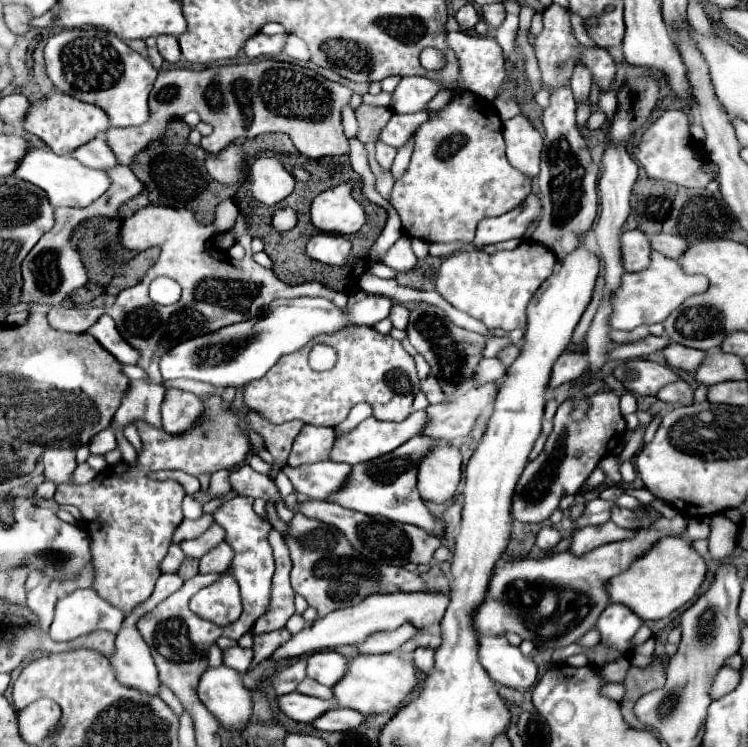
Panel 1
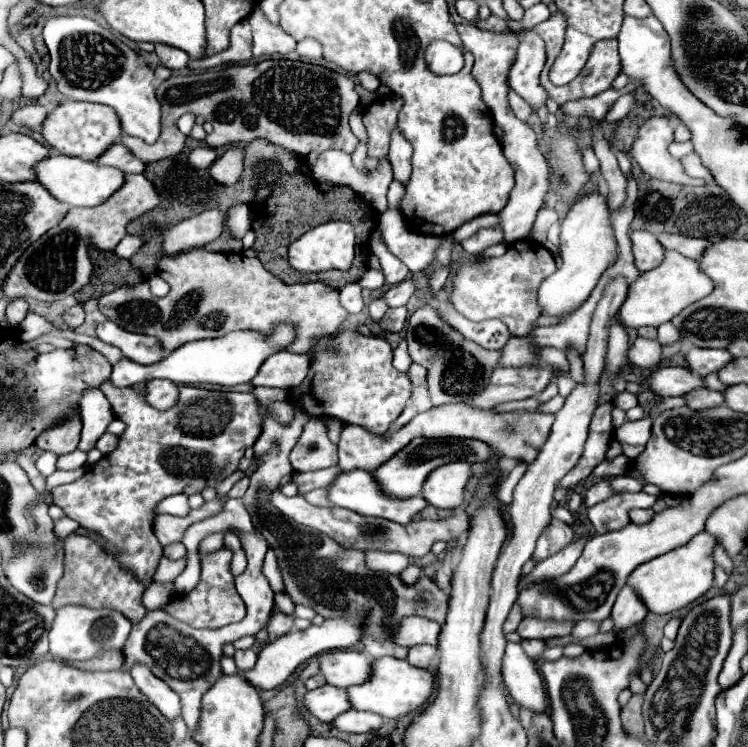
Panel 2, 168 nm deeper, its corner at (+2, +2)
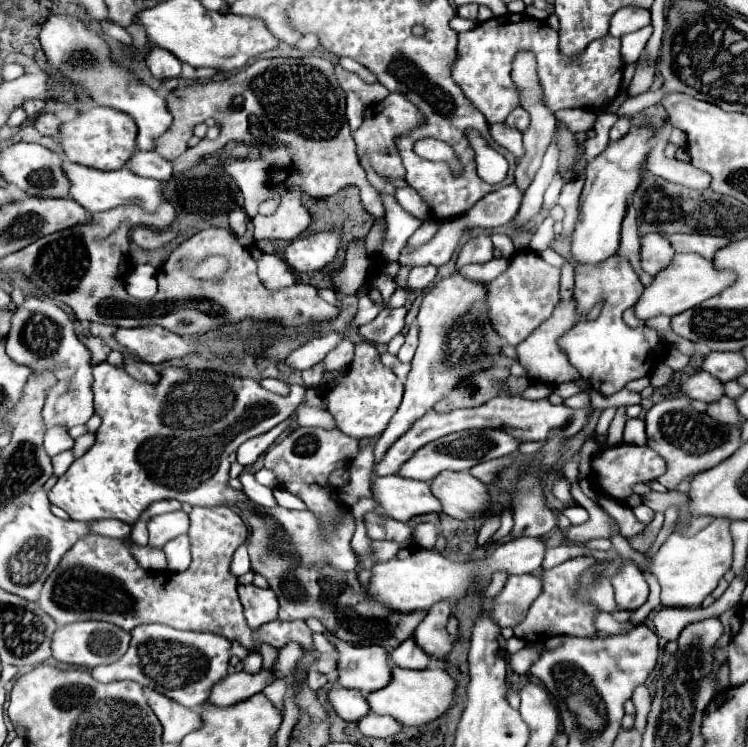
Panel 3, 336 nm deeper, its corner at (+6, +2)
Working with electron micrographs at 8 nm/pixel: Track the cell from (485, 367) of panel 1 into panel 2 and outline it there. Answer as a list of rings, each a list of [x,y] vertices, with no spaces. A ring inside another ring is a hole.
[[[510,337],[508,343],[500,349],[500,367],[520,367],[520,365],[532,365],[536,363],[534,357],[534,345],[530,339],[524,337]]]

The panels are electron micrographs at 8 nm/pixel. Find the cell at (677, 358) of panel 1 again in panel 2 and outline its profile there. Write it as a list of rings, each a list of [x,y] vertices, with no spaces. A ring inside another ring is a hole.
[[[692,347],[690,351],[684,353],[684,359],[688,361],[690,371],[694,371],[698,375],[708,375],[708,373],[720,371],[720,367],[730,363],[732,355],[728,355],[726,349],[700,349],[700,347]]]

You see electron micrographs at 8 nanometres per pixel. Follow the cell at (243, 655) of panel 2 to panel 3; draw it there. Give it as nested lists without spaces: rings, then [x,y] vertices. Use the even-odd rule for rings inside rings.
[[[250,653],[242,663],[244,663],[244,671],[248,673],[260,673],[262,669],[262,657],[258,653]]]

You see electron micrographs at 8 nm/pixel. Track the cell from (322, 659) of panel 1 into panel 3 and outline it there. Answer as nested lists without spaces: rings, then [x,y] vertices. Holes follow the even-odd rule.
[[[338,641],[338,683],[364,693],[378,691],[392,681],[390,653],[378,645],[354,647]]]

